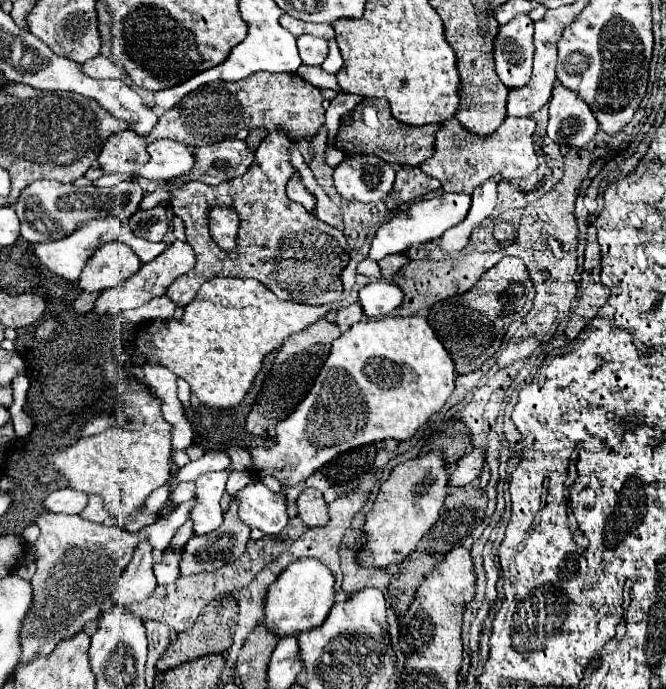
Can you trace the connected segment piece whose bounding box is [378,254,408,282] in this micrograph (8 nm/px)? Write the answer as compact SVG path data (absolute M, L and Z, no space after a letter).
M394 254L394 256L382 258L382 260L378 262L378 266L380 266L382 276L384 276L388 282L392 282L392 274L394 274L402 264L406 264L406 262L408 262L408 258L406 258L404 254Z

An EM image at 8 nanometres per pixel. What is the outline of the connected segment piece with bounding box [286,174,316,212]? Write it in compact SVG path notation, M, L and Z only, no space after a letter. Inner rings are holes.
M294 174L294 178L290 178L290 182L286 184L286 194L288 194L288 198L290 198L292 202L302 204L308 212L312 212L314 206L316 206L314 196L304 188L304 184L300 182L300 176L298 176L298 174Z

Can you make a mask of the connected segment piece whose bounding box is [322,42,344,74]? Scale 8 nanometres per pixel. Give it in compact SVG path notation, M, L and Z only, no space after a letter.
M330 42L330 54L328 54L328 58L324 60L324 64L322 64L322 68L326 70L326 72L330 72L330 74L336 74L340 68L342 68L342 56L340 56L340 52L338 52L338 48L334 46L334 42Z

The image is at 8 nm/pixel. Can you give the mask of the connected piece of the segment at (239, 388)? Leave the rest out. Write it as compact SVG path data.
M212 278L202 284L180 320L142 322L136 348L142 358L154 360L184 378L204 406L227 410L242 402L262 368L262 360L278 350L284 338L318 322L328 310L330 306L284 302L252 278Z

